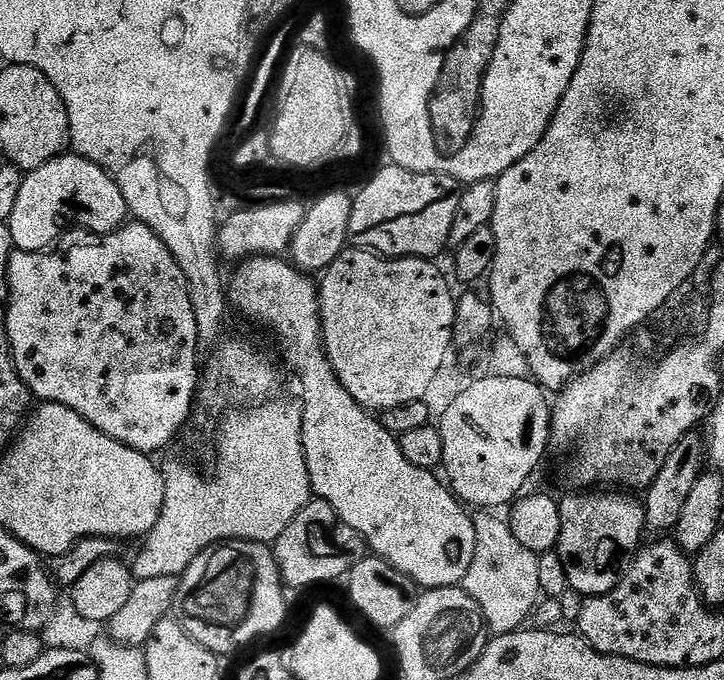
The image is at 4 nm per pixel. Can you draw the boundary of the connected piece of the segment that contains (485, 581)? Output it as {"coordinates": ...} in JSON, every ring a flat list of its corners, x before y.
{"coordinates":[[480,514,474,519,474,534,476,535,476,541,474,542,474,562,470,562,470,570,462,581,462,587,465,592,468,593,468,597,473,600,475,604,482,610,484,615,484,620,488,623,488,631,492,636,505,636,511,632,519,632,525,627,532,619,532,612,536,609,537,604,540,603,542,599,542,593,540,590,540,583,538,582,538,562,540,561,540,556,535,552,526,550,526,546,522,546,522,542,518,542,518,538,514,538,512,533,512,527,508,525,507,519,501,518,499,520,499,515,496,514]]}

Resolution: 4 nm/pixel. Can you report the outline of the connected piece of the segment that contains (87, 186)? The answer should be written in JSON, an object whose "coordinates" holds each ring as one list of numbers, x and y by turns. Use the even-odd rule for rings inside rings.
{"coordinates":[[61,154,25,175,14,214,6,223,19,251,46,252,67,224,81,224,97,237,109,236,124,227,129,216,126,198,122,198,122,190,118,190,111,174,86,158]]}

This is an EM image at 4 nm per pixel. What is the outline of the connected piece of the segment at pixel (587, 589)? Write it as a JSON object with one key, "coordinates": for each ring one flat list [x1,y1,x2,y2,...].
{"coordinates":[[605,491,606,494,599,492,578,492,563,497,560,500,560,513,562,514,562,531,559,534,559,542,556,551,562,558,565,567,569,589,578,592,581,597,601,596,616,588,618,582,624,576,627,568,635,559,639,551,642,539,646,530,645,512,643,503,636,497,630,497,626,492]]}

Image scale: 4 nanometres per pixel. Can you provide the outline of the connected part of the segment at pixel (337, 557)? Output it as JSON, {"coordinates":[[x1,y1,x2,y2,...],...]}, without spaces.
{"coordinates":[[313,498,294,518,294,522,290,522,286,530,282,530,282,534,274,541,274,551,280,567,280,577,289,589,312,588,315,584,324,584,327,580,349,575,354,556,348,553,348,548,356,552,362,548,362,544,356,538,352,538,349,544,344,540,332,544,332,527,337,527,337,524,336,512,330,506,330,502]]}

